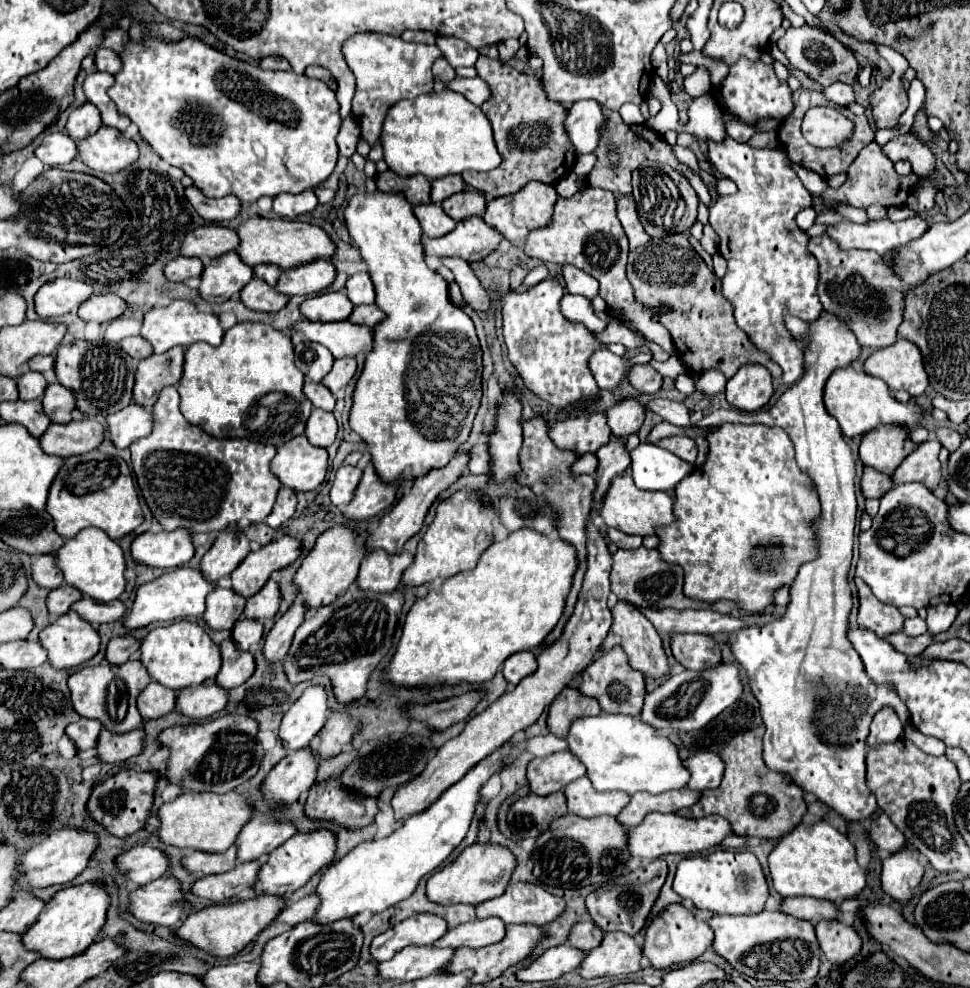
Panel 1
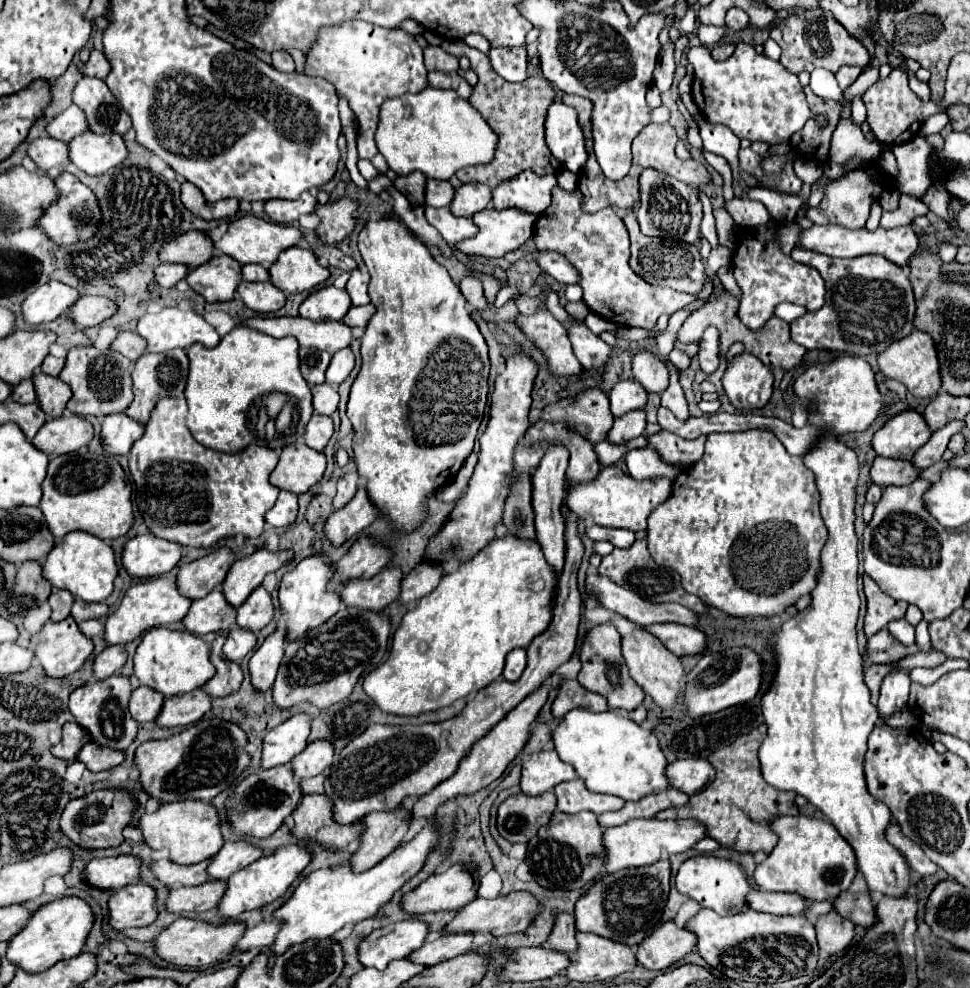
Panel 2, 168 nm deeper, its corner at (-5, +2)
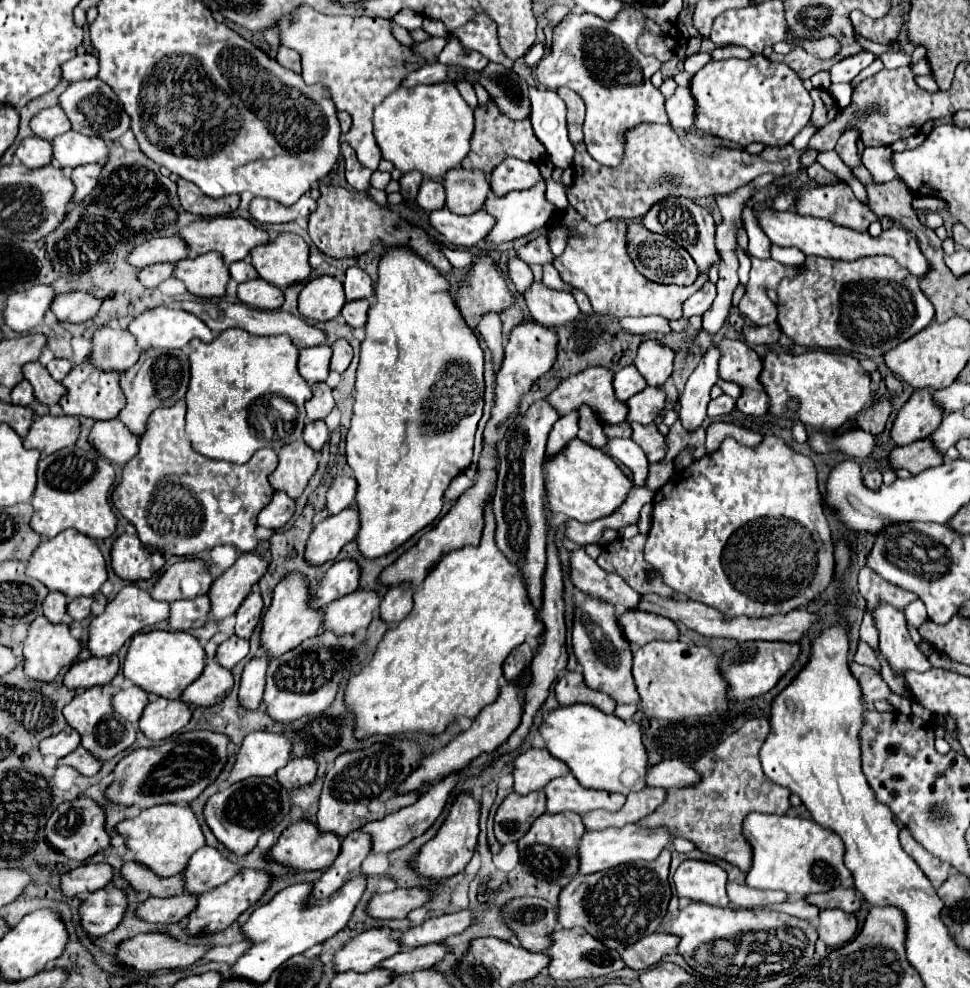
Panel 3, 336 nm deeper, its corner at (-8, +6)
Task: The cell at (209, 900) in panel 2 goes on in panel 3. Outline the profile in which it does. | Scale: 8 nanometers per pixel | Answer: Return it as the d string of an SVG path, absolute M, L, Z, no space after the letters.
M180 894L170 898L148 898L144 904L138 906L138 916L146 922L180 922L198 906L196 894Z

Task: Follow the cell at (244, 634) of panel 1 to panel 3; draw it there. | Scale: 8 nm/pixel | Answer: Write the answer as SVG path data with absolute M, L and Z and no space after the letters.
M232 636L228 638L224 644L220 644L218 652L216 652L216 660L224 666L224 668L232 668L234 664L238 664L244 656L248 654L248 640L246 638L238 638Z

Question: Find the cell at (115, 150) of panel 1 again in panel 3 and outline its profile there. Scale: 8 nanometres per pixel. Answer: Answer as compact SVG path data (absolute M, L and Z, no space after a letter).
M68 130L56 136L52 146L56 162L70 168L80 164L96 164L98 160L106 160L110 154L110 146L100 136L86 136L76 130Z

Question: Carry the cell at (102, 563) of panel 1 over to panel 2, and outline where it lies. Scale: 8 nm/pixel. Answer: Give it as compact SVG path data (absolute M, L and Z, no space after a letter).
M81 530L69 532L61 540L55 540L55 546L41 566L43 578L51 584L51 588L69 590L83 602L103 602L113 592L113 580L117 576L117 564L111 546L105 540Z

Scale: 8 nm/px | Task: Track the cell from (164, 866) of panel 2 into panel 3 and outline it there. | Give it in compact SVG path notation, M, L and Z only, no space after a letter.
M134 860L122 866L122 876L132 884L136 892L148 892L150 896L164 898L164 896L176 896L184 892L184 874L162 878L156 872L152 872L148 866Z

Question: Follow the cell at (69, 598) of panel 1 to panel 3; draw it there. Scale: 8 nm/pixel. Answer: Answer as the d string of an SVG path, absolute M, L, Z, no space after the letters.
M50 592L42 604L44 608L44 616L50 620L50 622L62 622L64 616L66 616L66 608L68 608L68 598L66 596L60 596L60 592Z

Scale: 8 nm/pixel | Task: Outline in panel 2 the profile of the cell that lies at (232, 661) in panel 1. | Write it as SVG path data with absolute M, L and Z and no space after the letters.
M217 636L211 644L211 662L217 672L203 686L203 690L209 692L211 698L221 698L221 696L229 696L229 694L237 692L237 688L241 686L241 680L243 680L243 672L241 672L239 664L223 658L223 652L221 652L223 642L225 642L225 636Z

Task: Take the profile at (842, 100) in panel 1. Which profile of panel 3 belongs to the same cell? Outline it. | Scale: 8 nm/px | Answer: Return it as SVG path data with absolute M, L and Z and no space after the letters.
M860 52L856 56L850 56L850 58L836 62L834 68L830 70L832 82L852 82L874 60L876 60L876 56L872 52Z

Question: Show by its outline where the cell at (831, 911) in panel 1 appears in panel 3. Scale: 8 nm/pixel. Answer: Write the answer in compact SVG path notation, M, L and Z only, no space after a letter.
M730 882L728 884L728 898L736 908L756 908L756 906L772 906L782 904L788 900L786 892L766 892L756 890L750 886L740 886Z

